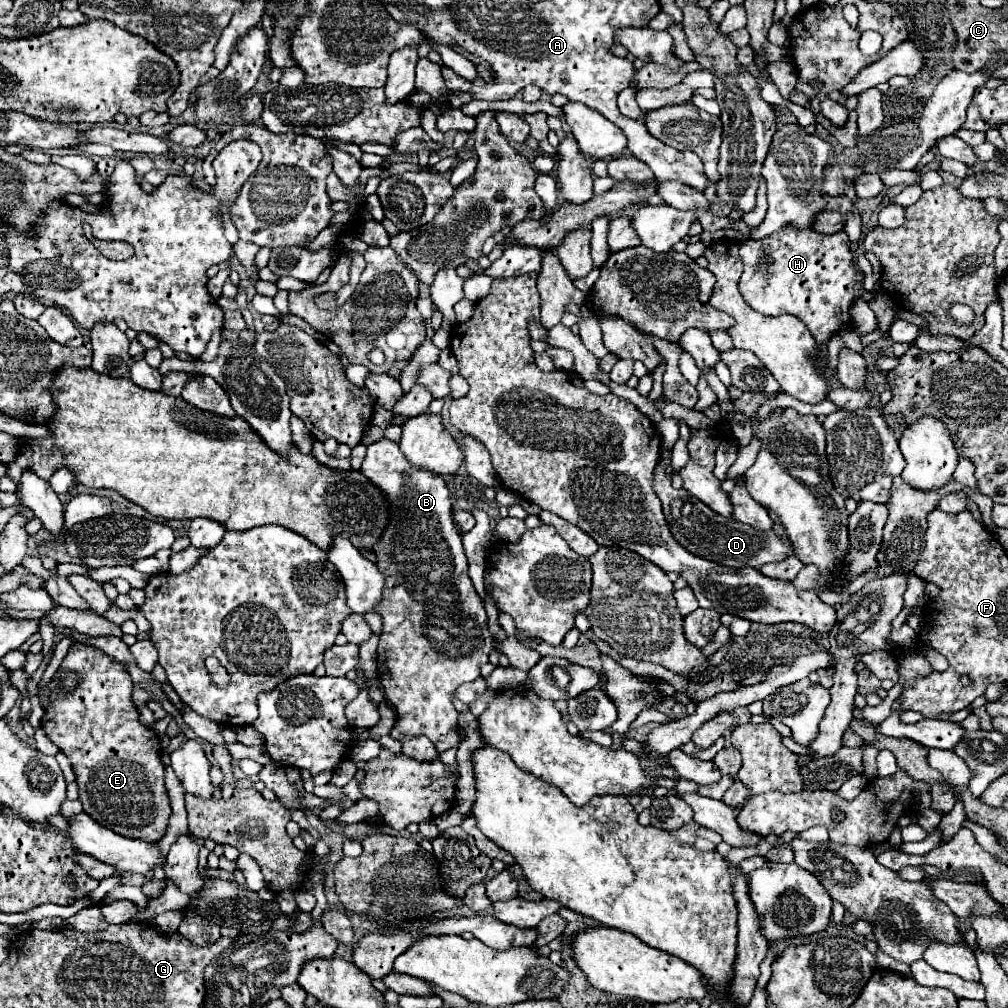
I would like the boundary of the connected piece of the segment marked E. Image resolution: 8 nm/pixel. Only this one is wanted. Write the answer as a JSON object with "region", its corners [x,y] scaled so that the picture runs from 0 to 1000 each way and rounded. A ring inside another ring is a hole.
{"region":[[[72,640],[61,662],[64,666],[78,668],[80,676],[72,686],[64,686],[64,689],[51,689],[53,699],[49,699],[45,705],[41,723],[59,741],[59,745],[66,749],[76,771],[74,775],[78,779],[78,795],[82,797],[84,807],[118,828],[142,834],[158,834],[166,824],[166,814],[170,809],[168,789],[162,783],[158,731],[148,721],[138,717],[136,701],[130,695],[132,678],[128,668],[106,648],[88,640]]]}

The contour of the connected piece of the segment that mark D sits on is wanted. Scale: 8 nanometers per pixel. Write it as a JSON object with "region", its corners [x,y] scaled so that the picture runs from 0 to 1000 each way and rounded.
{"region":[[[658,445],[656,457],[650,463],[650,477],[648,477],[648,485],[654,491],[656,499],[658,499],[658,509],[660,515],[664,519],[664,525],[668,529],[668,533],[688,551],[693,551],[697,555],[715,559],[719,563],[747,563],[753,564],[759,559],[765,557],[777,557],[785,551],[789,551],[787,547],[787,539],[785,535],[781,535],[781,531],[771,533],[771,529],[765,527],[751,527],[739,519],[733,519],[729,515],[719,515],[715,511],[709,509],[707,513],[707,505],[703,505],[699,499],[695,499],[693,495],[688,495],[688,491],[684,491],[684,487],[680,485],[668,485],[666,483],[666,473],[660,471],[660,461],[666,455],[666,447]]]}

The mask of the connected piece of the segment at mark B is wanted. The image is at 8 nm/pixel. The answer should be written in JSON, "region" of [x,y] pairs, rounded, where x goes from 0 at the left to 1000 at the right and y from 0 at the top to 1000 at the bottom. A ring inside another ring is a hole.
{"region":[[[378,436],[364,443],[358,469],[382,491],[382,495],[386,497],[386,509],[400,509],[386,511],[384,525],[370,541],[374,563],[382,572],[382,594],[378,594],[378,602],[374,602],[374,608],[380,614],[380,626],[374,640],[374,660],[376,672],[380,674],[378,680],[382,686],[382,695],[386,695],[394,705],[394,717],[386,729],[390,733],[422,729],[428,733],[432,743],[439,747],[455,737],[455,705],[449,701],[447,691],[457,678],[477,672],[475,664],[485,656],[485,648],[489,646],[489,634],[483,624],[479,596],[471,588],[469,578],[463,570],[463,553],[459,549],[457,531],[453,529],[447,513],[447,491],[438,471],[410,463],[410,459],[406,459],[402,451],[398,451],[396,441],[384,436]]]}

